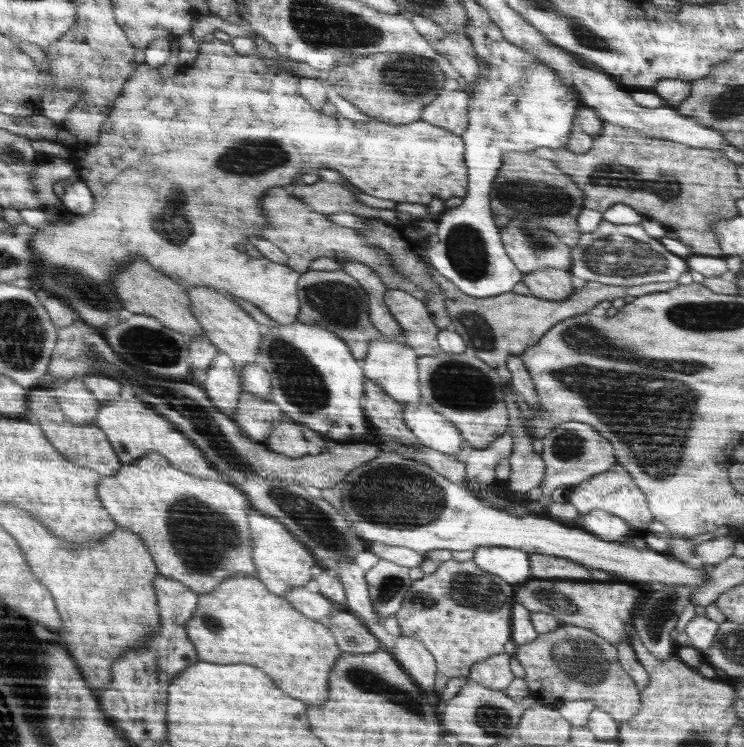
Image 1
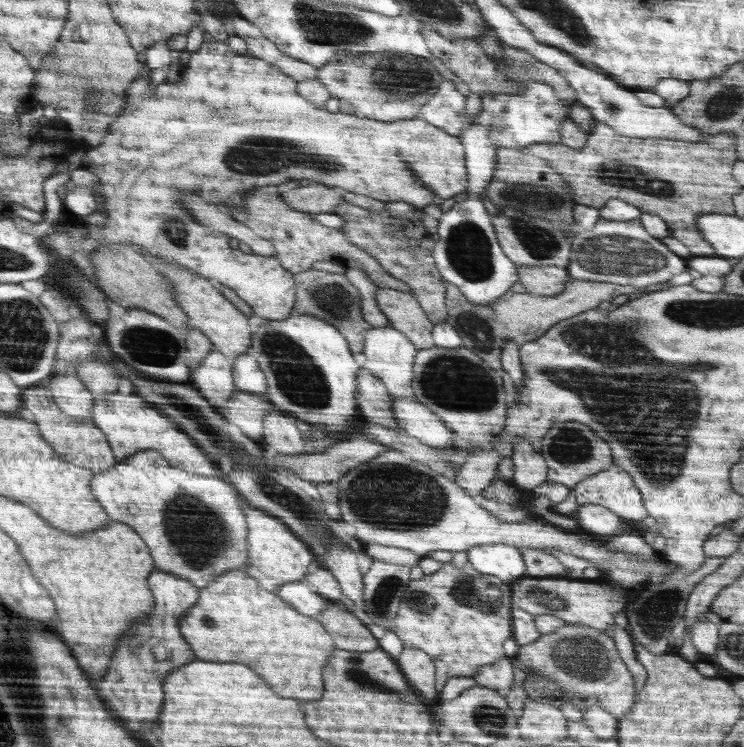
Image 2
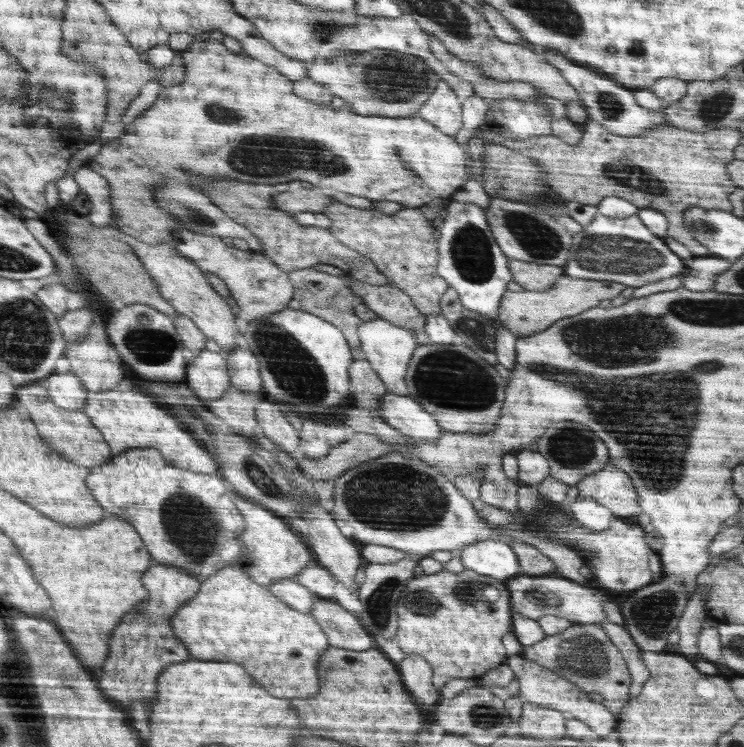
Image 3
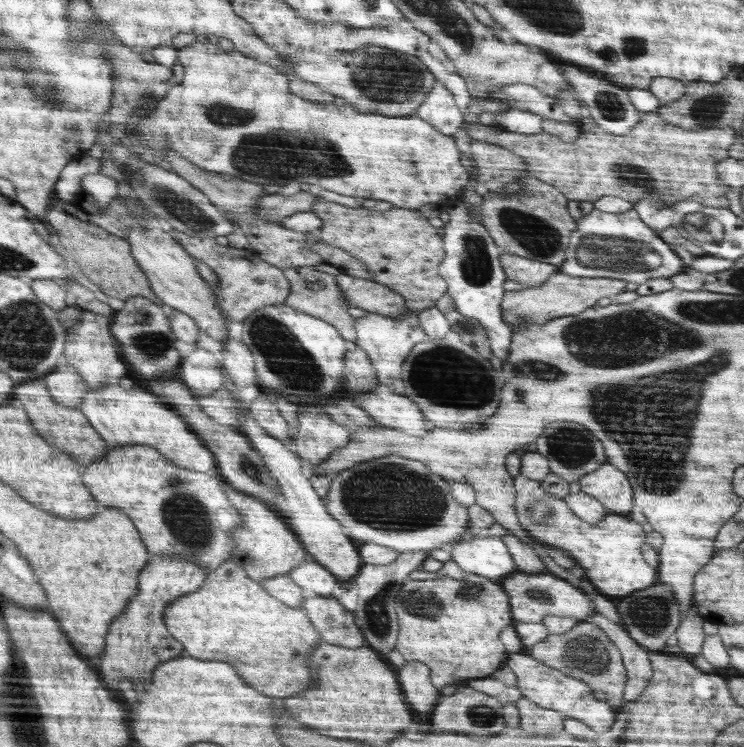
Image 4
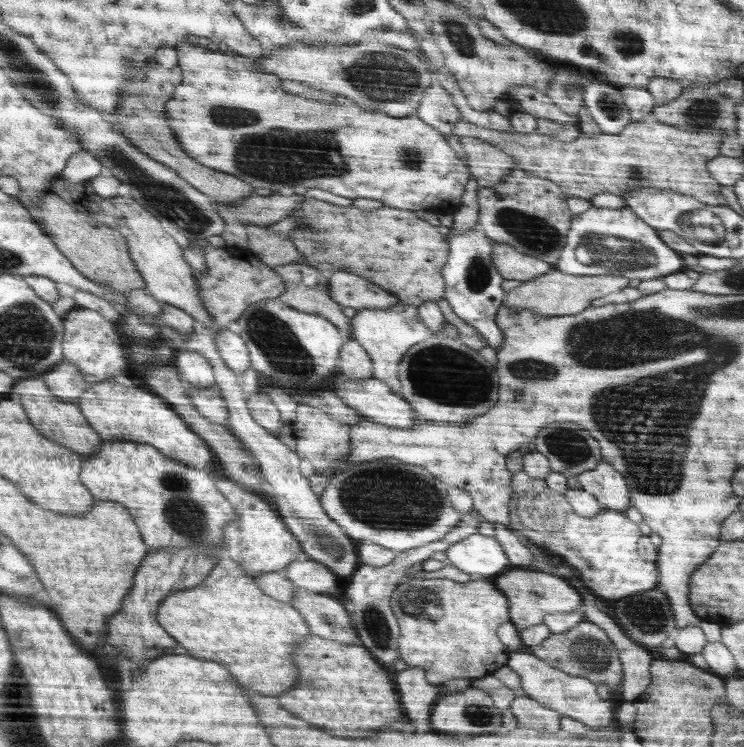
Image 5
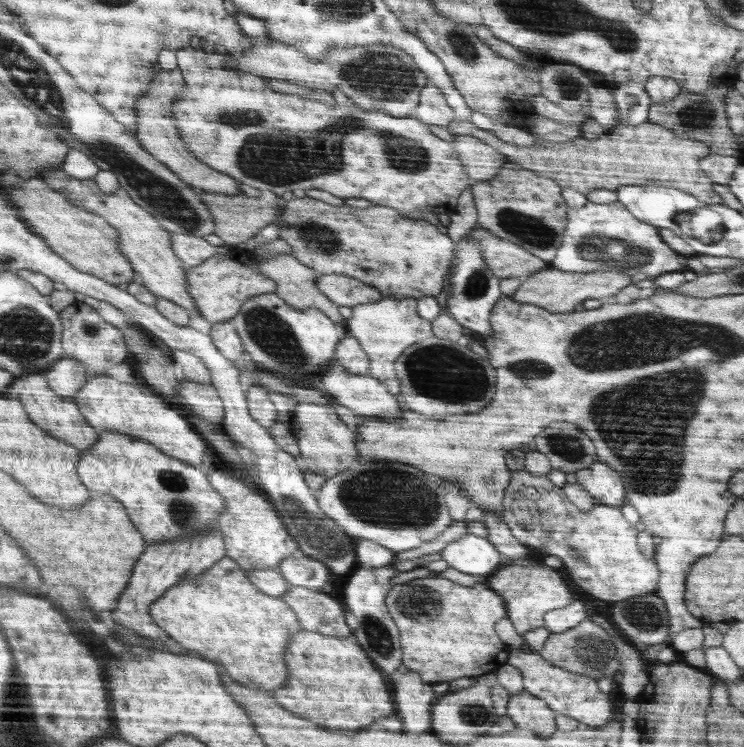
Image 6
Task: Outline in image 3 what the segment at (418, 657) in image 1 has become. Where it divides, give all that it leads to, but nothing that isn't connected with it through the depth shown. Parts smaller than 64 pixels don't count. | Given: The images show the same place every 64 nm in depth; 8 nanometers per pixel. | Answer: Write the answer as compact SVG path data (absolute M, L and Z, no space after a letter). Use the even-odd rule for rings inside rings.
M406 655L400 662L400 672L403 673L405 688L412 688L412 696L426 712L434 710L434 704L442 696L433 685L432 666L416 655Z

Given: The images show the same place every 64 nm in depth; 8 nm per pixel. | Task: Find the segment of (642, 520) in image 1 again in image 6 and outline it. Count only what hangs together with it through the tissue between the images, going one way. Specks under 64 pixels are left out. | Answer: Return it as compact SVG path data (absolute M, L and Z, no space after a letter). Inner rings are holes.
M597 460L588 468L575 473L577 483L596 498L597 504L613 507L622 507L626 504L626 486L611 465Z

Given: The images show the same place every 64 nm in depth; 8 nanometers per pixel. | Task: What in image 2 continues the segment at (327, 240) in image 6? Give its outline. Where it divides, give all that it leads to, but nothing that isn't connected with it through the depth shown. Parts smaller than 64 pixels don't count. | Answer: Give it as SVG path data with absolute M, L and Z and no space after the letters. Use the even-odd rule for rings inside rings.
M350 203L339 204L335 209L333 214L344 219L344 226L339 229L343 230L347 239L358 248L371 253L390 276L408 285L412 291L411 296L418 300L419 307L433 323L445 321L448 314L447 292L432 257L434 240L428 236L426 228L420 222L423 210L418 208L416 212L394 218L385 212L368 211L360 208L360 205Z

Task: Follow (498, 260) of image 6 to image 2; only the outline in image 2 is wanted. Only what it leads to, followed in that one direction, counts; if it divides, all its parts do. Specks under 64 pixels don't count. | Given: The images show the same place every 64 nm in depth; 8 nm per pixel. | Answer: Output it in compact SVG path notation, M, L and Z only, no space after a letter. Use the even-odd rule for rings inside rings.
M517 266L520 284L528 293L538 296L556 296L564 292L570 273L559 266Z

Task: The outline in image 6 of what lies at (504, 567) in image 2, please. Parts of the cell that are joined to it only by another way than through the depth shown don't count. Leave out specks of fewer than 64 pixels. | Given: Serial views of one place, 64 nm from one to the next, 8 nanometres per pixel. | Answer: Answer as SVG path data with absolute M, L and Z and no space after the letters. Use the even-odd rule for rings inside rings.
M466 533L461 539L449 542L440 552L449 567L473 575L491 575L504 565L504 560L486 537Z

